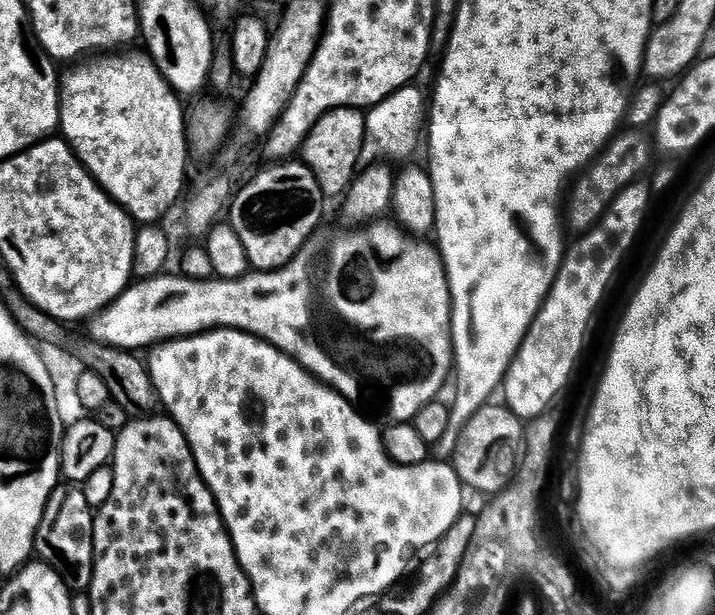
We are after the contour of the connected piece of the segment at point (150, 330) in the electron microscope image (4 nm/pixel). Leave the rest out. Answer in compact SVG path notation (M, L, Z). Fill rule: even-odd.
M161 274L151 280L142 280L125 288L124 293L113 300L103 312L91 321L91 339L98 344L109 344L112 348L125 350L151 349L153 346L169 340L179 340L185 336L194 336L207 332L210 328L210 284L207 280L190 280L183 275L168 276Z

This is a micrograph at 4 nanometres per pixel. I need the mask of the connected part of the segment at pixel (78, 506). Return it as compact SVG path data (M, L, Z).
M71 482L57 484L46 502L46 510L37 528L34 552L43 563L51 566L63 578L64 585L73 593L87 593L92 585L95 537L94 505L87 491Z

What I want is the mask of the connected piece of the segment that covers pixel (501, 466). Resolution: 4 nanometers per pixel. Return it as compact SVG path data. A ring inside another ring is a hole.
M496 402L480 408L478 414L474 414L474 418L467 420L458 438L456 452L450 457L450 463L456 469L465 489L492 492L488 494L503 493L512 483L512 477L516 475L524 446L525 431L522 420L507 406L499 408ZM504 472L506 482L504 478L500 478Z

